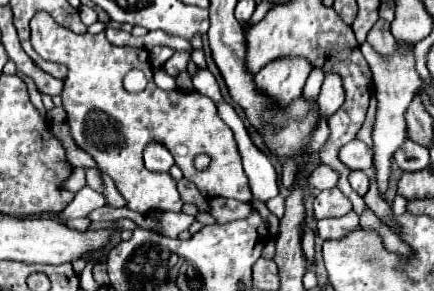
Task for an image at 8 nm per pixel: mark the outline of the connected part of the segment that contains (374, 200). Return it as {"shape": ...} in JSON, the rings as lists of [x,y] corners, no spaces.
{"shape":[[[372,165],[370,169],[370,188],[363,197],[364,201],[384,224],[394,225],[391,206],[387,202],[383,201],[378,195],[378,186],[375,178],[375,172],[375,166]]]}

